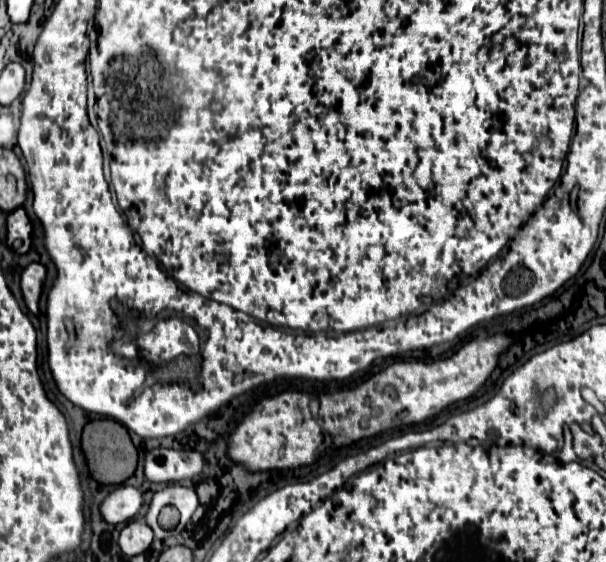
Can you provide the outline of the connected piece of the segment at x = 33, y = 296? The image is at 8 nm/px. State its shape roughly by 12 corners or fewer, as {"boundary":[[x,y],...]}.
{"boundary":[[28,264],[20,278],[24,302],[38,314],[38,298],[46,280],[46,268]]}

